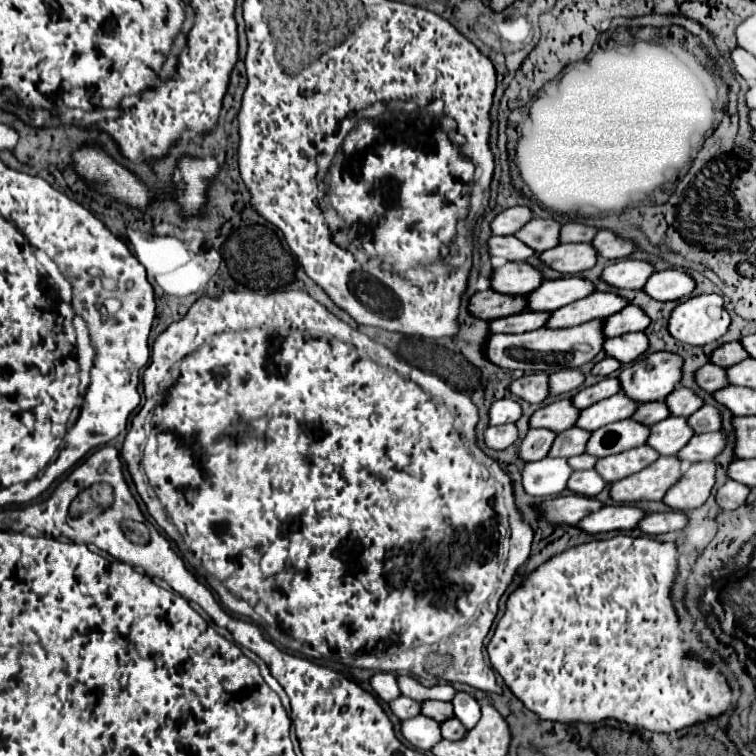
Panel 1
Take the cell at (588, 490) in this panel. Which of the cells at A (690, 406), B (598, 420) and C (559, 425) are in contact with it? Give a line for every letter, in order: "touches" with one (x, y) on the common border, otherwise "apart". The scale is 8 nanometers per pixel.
A: apart
B: apart
C: apart

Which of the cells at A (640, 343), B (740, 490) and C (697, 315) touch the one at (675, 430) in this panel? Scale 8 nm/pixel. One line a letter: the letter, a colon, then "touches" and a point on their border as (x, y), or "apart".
A: apart
B: apart
C: apart

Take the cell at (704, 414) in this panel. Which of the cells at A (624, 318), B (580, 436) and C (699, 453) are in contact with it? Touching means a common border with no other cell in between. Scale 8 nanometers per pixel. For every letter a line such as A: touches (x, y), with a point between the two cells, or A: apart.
A: apart
B: apart
C: touches (708, 432)

